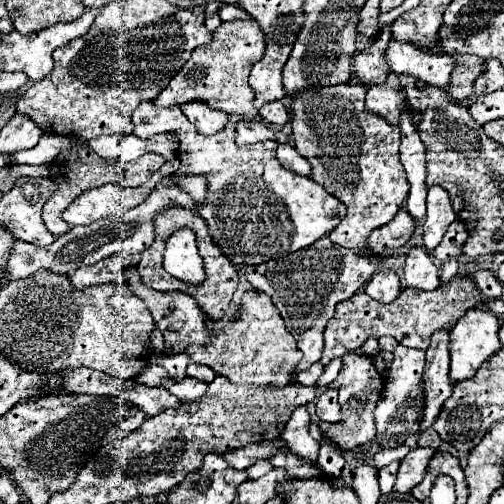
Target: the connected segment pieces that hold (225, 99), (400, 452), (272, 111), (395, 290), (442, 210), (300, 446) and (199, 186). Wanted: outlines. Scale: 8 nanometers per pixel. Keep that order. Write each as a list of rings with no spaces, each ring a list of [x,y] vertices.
[[[255,20],[223,22],[212,32],[212,36],[209,44],[193,50],[189,62],[157,96],[157,106],[181,106],[185,102],[199,100],[215,110],[227,112],[229,116],[255,116],[253,90],[247,80],[253,64],[265,56],[265,36],[259,24]]]
[[[397,446],[397,448],[391,448],[391,450],[377,450],[375,452],[375,460],[373,462],[395,462],[399,458],[405,458],[405,454],[409,452],[407,446]]]
[[[267,102],[263,108],[261,108],[261,118],[267,122],[267,124],[277,124],[277,126],[283,126],[289,122],[289,112],[285,108],[283,102]]]
[[[377,272],[373,274],[371,282],[367,284],[367,290],[365,290],[373,300],[377,302],[393,302],[399,292],[401,292],[401,280],[395,272]]]
[[[433,186],[429,188],[427,194],[427,214],[425,214],[425,222],[423,222],[423,242],[425,248],[431,252],[441,238],[445,236],[449,224],[455,220],[457,216],[453,214],[451,202],[449,202],[449,194],[445,194],[445,190],[441,190],[441,186]]]
[[[301,406],[291,414],[291,422],[285,426],[281,438],[287,442],[289,450],[295,450],[297,456],[303,456],[307,462],[317,464],[317,456],[319,456],[319,442],[315,442],[309,436],[309,414],[307,408]]]
[[[193,176],[193,178],[181,178],[181,186],[185,186],[185,192],[191,194],[191,198],[199,204],[203,202],[205,190],[207,190],[207,182],[201,176]]]

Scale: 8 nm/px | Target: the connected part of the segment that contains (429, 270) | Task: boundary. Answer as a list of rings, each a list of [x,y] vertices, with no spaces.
[[[411,248],[405,260],[405,284],[421,290],[435,290],[439,286],[439,270],[431,256],[421,248]]]

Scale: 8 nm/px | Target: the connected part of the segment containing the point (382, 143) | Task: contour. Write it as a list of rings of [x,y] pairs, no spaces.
[[[363,82],[317,86],[315,92],[295,96],[289,112],[295,148],[303,158],[313,162],[311,178],[347,208],[347,216],[329,234],[329,240],[359,256],[371,258],[375,252],[369,250],[367,238],[373,228],[385,226],[401,210],[409,182],[399,162],[399,126],[391,126],[379,114],[365,110],[367,90],[369,84]]]

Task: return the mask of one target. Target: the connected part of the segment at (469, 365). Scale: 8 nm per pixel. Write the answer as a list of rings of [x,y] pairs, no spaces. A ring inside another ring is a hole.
[[[481,308],[467,310],[467,314],[463,318],[459,318],[455,328],[451,330],[451,342],[449,342],[449,352],[451,352],[451,372],[449,372],[449,376],[455,382],[473,378],[477,374],[479,366],[501,350],[497,330],[499,330],[497,316],[489,310],[481,310]]]

